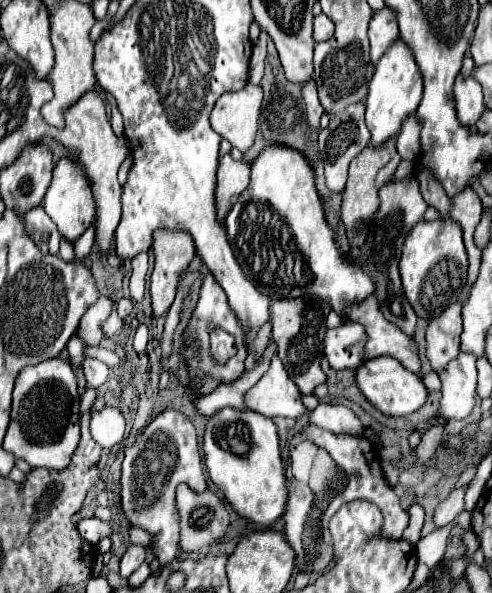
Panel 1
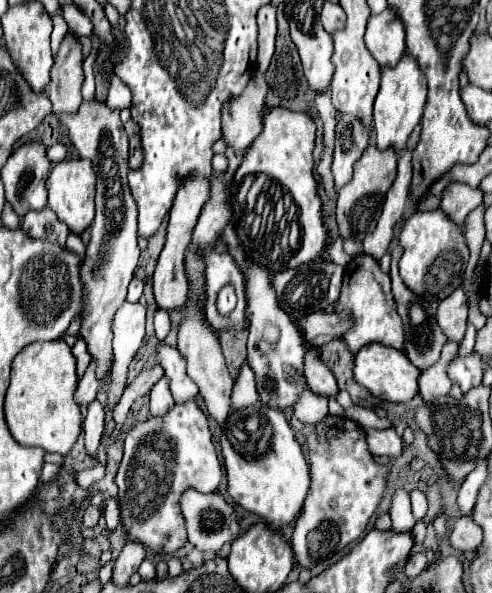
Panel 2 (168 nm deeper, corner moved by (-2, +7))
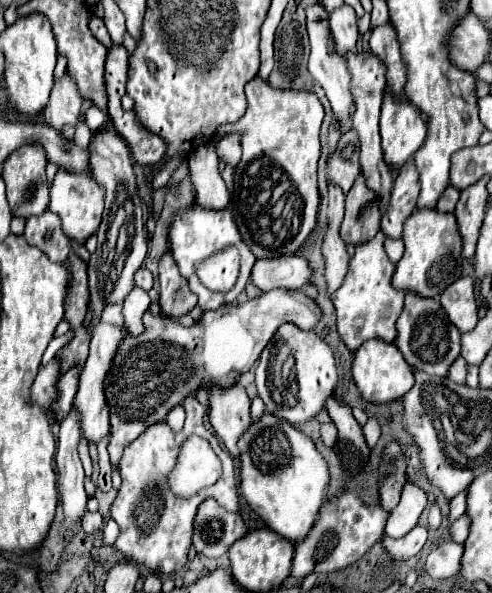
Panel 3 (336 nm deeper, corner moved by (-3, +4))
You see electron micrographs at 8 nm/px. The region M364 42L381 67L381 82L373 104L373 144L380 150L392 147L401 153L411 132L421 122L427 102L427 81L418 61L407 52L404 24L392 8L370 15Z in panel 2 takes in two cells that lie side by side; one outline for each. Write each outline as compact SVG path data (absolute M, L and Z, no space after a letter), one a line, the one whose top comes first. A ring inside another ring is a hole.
M387 7L380 14L370 15L364 42L380 67L395 66L407 51L405 28L398 13Z
M404 51L395 66L381 67L381 82L373 104L373 144L378 149L394 148L401 153L411 132L421 122L427 102L427 81L420 65L413 56Z

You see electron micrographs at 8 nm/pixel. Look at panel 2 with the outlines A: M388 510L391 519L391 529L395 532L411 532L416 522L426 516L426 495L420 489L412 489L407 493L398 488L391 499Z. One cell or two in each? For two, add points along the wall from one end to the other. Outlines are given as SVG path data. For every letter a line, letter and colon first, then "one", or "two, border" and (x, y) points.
A: two, border (409, 493), (410, 510), (415, 522)

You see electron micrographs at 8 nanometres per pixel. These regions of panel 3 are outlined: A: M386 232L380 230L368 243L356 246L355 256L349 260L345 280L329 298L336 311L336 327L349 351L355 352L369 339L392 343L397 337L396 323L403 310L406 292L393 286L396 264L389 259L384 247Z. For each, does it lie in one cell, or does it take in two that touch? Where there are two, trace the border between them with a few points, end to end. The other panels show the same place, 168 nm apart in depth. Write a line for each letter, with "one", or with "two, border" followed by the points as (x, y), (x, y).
A: one

